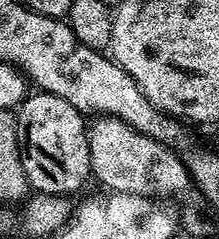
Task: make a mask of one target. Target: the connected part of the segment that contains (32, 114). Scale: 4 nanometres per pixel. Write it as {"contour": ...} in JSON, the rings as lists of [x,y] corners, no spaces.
{"contour":[[[38,91],[37,93],[27,94],[26,98],[18,104],[16,108],[16,118],[18,121],[18,148],[20,149],[20,157],[24,165],[24,173],[26,174],[26,182],[39,195],[65,195],[73,196],[73,191],[78,191],[86,183],[86,178],[91,178],[90,170],[90,150],[88,149],[88,119],[82,112],[76,109],[76,105],[68,105],[68,101],[64,101],[64,97],[56,97],[47,91]]]}

